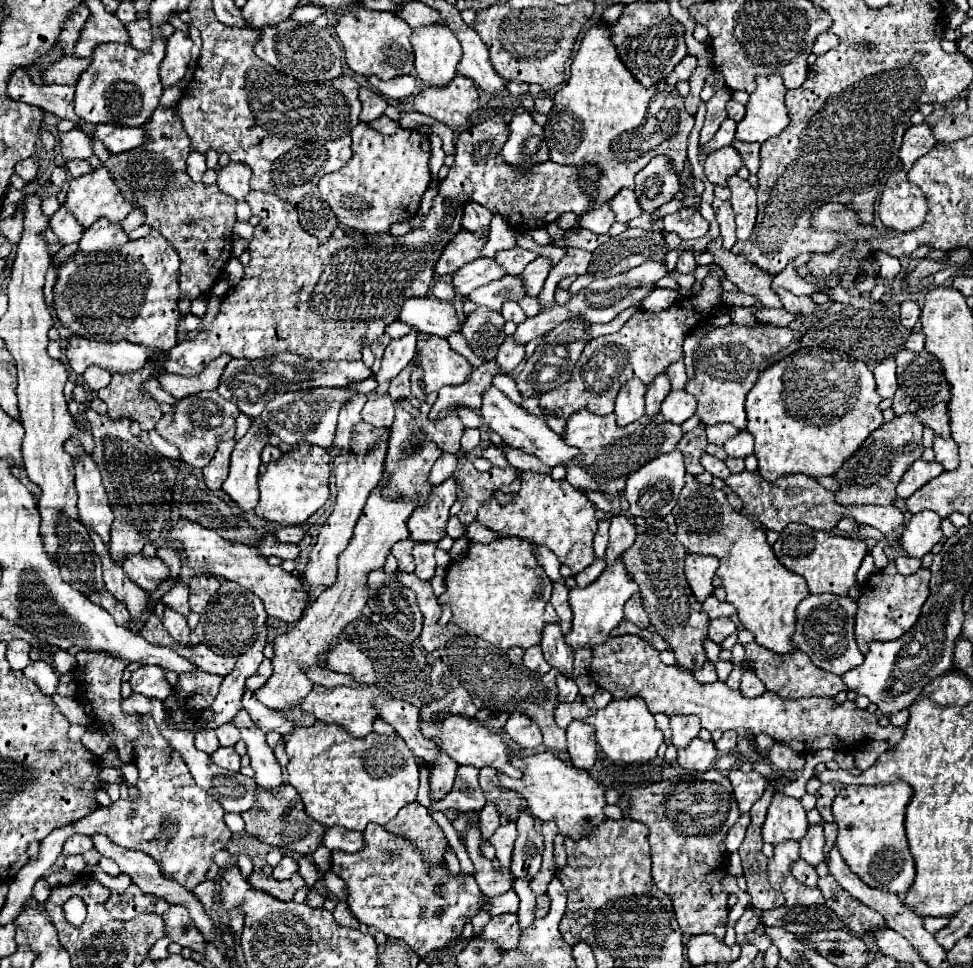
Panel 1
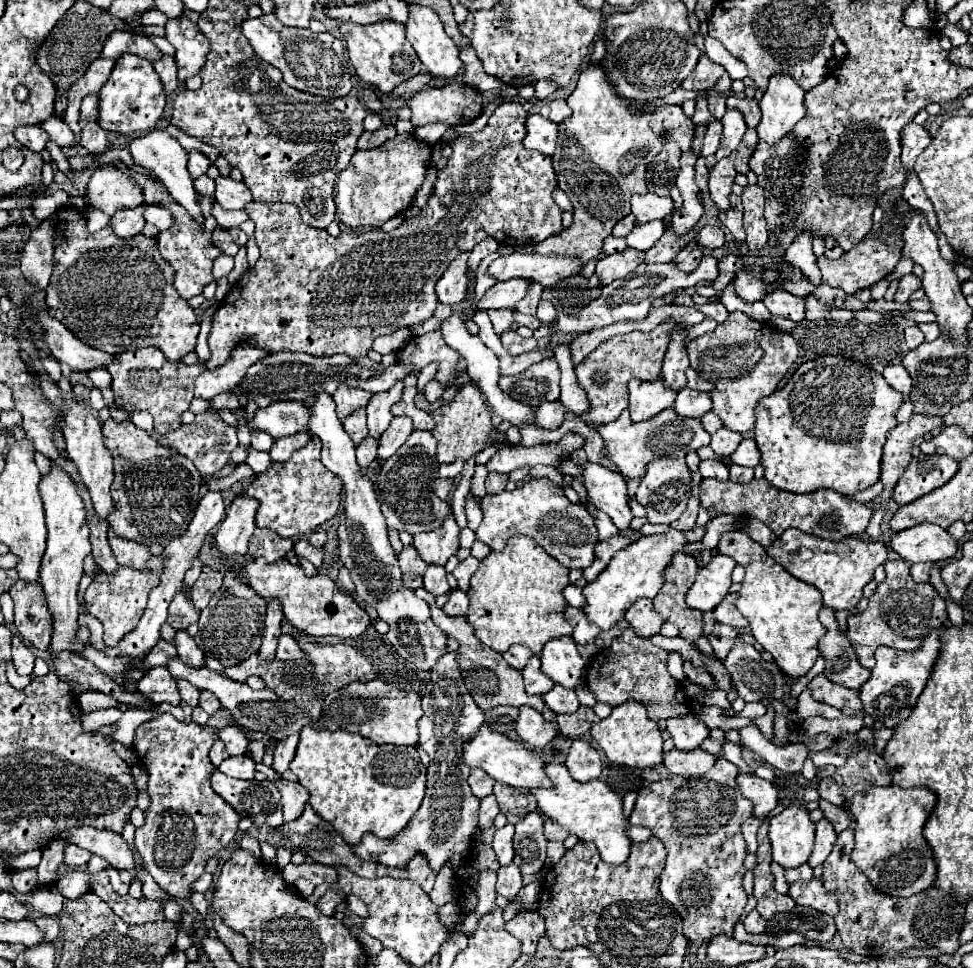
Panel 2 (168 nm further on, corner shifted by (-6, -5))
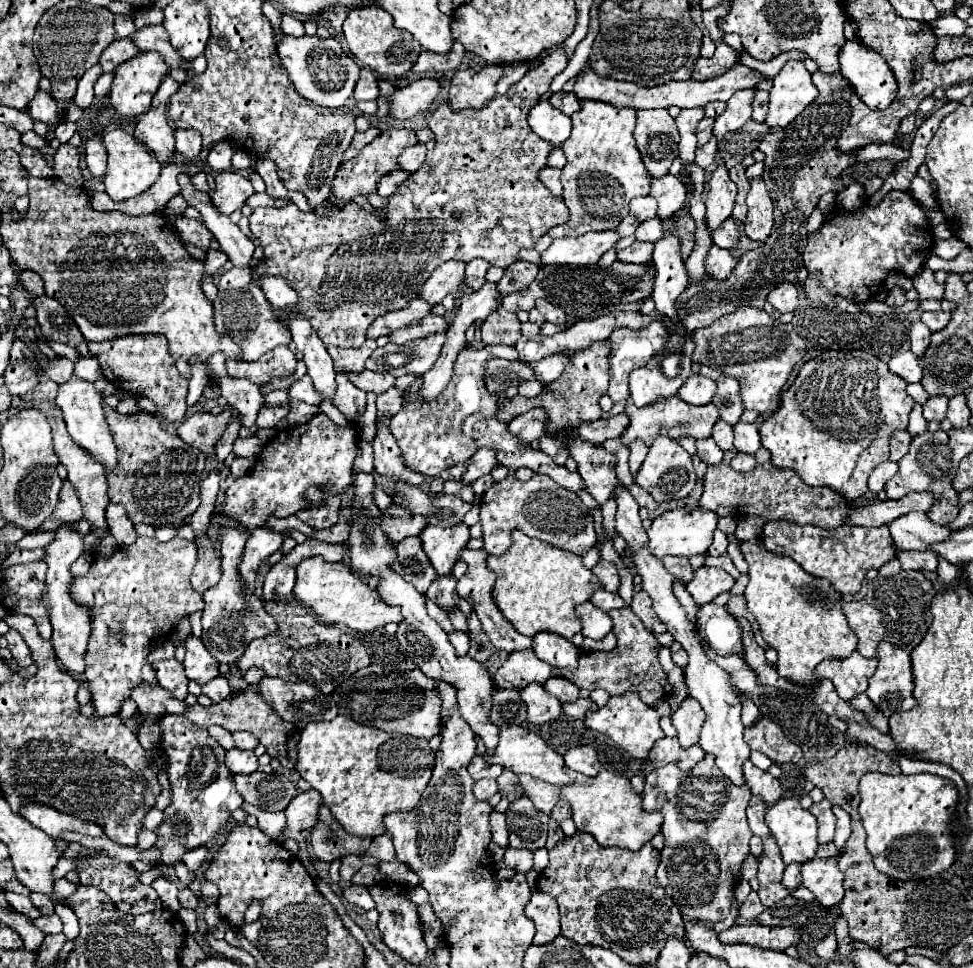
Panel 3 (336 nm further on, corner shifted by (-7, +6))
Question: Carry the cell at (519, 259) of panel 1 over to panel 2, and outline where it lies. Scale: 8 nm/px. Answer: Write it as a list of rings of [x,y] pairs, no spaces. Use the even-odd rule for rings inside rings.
[[[597,64],[581,72],[577,88],[567,98],[567,104],[573,116],[559,124],[553,168],[559,188],[573,204],[573,224],[559,236],[535,244],[535,252],[581,256],[581,260],[589,262],[601,252],[603,240],[611,234],[613,226],[631,212],[631,196],[645,194],[647,162],[661,148],[657,136],[665,132],[665,136],[675,140],[685,152],[691,146],[693,120],[683,114],[683,108],[665,108],[665,112],[633,116],[631,102],[613,92],[609,78]]]

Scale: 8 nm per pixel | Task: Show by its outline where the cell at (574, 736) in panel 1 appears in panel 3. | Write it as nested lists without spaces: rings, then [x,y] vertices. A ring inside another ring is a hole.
[[[576,745],[576,747],[568,749],[564,755],[564,763],[566,763],[566,767],[570,767],[578,773],[590,775],[590,777],[594,777],[600,771],[598,753],[592,745]]]

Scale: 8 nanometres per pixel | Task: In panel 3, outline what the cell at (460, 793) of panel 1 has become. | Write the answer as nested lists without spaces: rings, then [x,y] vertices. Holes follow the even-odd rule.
[[[480,755],[472,759],[472,763],[468,765],[468,773],[474,781],[480,781],[480,779],[496,779],[500,773],[502,773],[502,765],[490,765],[486,763]]]

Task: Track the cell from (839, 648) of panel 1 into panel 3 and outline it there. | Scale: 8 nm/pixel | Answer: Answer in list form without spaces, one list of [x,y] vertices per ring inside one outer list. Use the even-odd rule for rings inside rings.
[[[854,651],[846,659],[826,659],[818,665],[816,679],[830,679],[842,699],[850,699],[858,693],[864,693],[868,679],[874,675],[876,659],[866,659]]]

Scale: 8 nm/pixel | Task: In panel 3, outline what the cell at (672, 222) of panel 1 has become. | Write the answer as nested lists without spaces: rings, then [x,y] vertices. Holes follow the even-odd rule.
[[[728,217],[718,229],[714,229],[712,237],[714,237],[714,245],[716,245],[716,247],[722,247],[722,249],[732,249],[732,247],[736,247],[736,241],[738,241],[736,221],[734,221],[732,217]]]

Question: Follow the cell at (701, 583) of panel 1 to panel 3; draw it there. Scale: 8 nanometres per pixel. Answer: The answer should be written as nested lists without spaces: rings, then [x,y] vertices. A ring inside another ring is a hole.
[[[700,567],[694,571],[694,579],[686,585],[686,591],[692,595],[692,599],[698,605],[710,603],[720,593],[730,591],[734,585],[734,579],[718,567]]]

